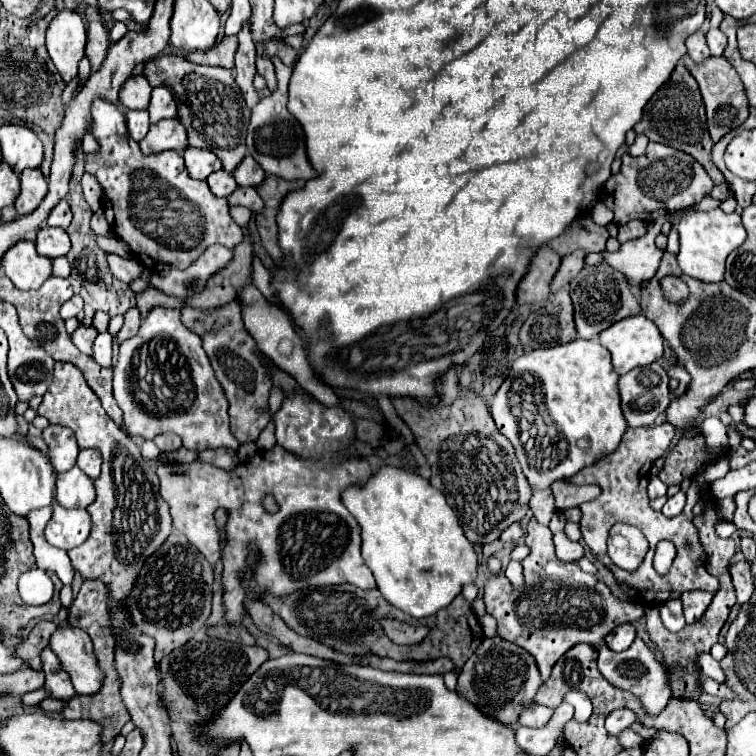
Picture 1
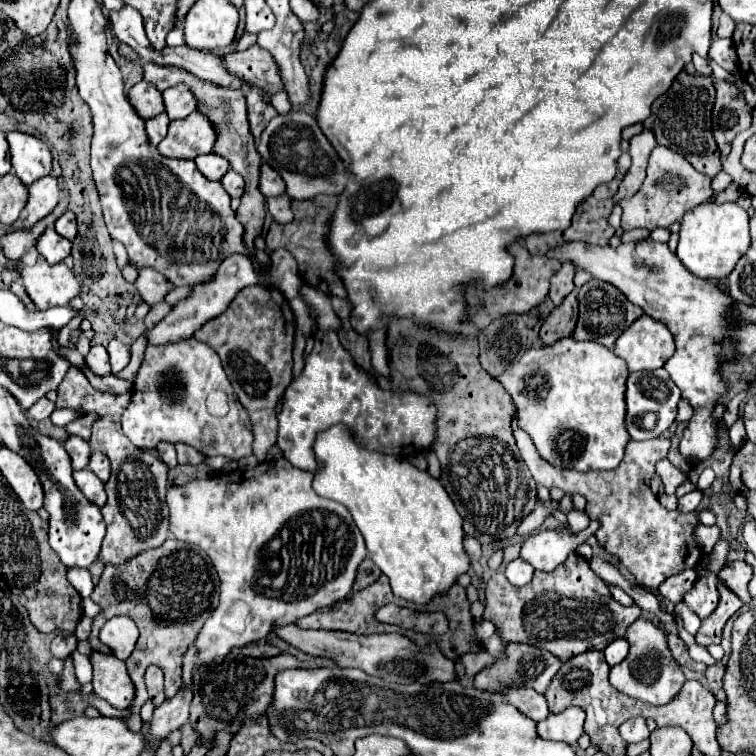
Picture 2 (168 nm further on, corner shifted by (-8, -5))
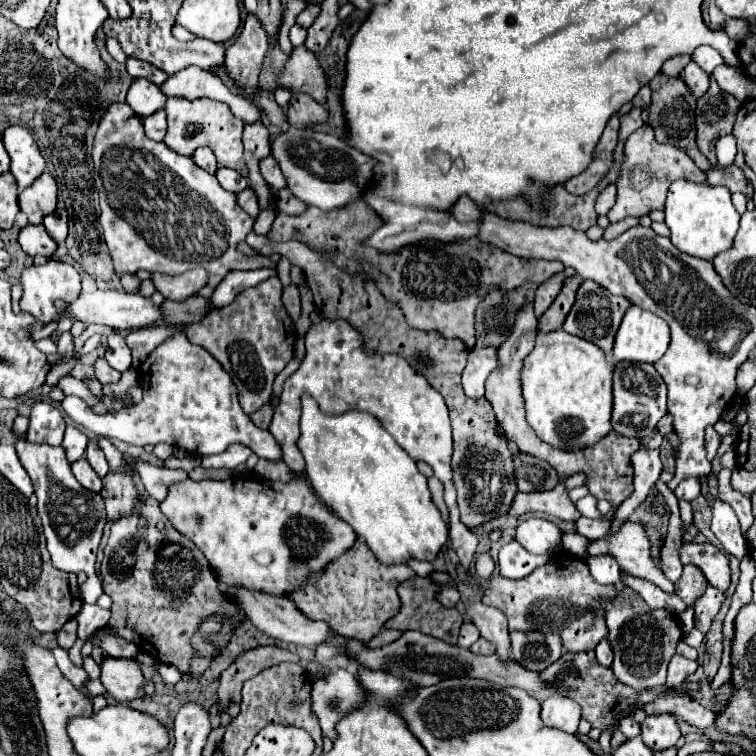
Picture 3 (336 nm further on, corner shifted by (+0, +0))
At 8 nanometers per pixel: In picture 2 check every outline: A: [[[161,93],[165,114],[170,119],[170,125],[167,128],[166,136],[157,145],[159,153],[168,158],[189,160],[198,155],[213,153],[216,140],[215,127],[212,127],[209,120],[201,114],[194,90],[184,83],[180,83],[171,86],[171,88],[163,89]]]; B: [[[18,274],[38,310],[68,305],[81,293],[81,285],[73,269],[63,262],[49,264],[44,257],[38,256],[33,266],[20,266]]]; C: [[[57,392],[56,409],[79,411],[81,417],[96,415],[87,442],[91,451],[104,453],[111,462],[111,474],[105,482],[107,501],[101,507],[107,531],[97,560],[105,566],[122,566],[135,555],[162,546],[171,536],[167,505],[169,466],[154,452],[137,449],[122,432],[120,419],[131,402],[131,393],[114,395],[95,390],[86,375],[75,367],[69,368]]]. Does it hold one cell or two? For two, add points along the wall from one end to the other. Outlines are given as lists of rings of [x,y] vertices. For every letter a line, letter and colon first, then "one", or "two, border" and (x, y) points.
A: two, border (198, 108), (184, 117), (170, 121)
B: one
C: one

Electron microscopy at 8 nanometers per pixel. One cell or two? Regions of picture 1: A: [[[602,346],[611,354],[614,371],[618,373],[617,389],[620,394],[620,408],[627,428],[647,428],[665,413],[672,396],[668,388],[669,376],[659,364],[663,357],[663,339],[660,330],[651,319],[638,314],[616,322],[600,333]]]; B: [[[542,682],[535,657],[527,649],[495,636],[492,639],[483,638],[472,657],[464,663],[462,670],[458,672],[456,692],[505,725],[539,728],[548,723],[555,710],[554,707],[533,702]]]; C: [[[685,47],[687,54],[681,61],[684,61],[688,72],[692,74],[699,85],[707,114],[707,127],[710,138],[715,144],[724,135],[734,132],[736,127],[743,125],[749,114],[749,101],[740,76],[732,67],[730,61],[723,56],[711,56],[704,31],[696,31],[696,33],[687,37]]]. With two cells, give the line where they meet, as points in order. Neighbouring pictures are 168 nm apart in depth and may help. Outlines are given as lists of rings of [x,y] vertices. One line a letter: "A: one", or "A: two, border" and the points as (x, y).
A: two, border (658, 362), (655, 361), (644, 366), (636, 366), (619, 376)
B: two, border (532, 702), (530, 701), (517, 715), (516, 722), (518, 724)
C: two, border (687, 53), (697, 63), (702, 63), (711, 56)

